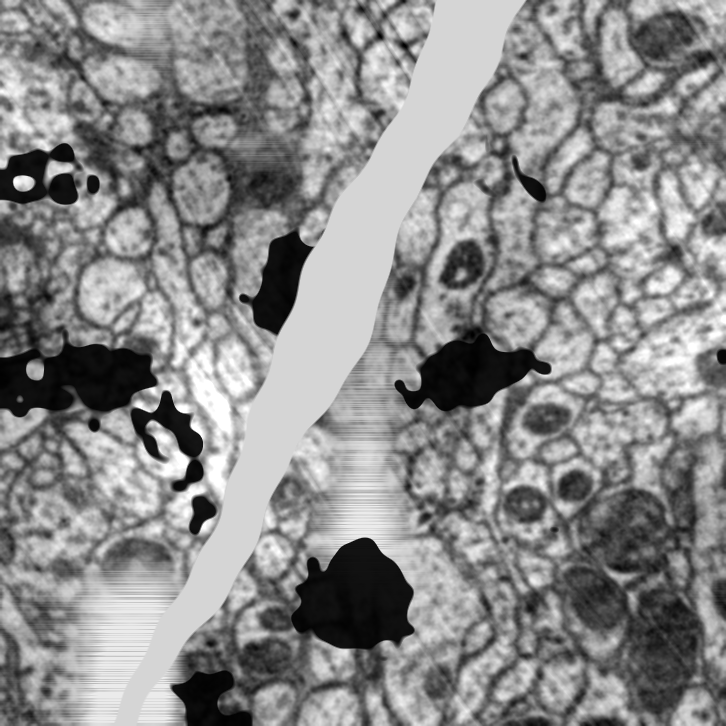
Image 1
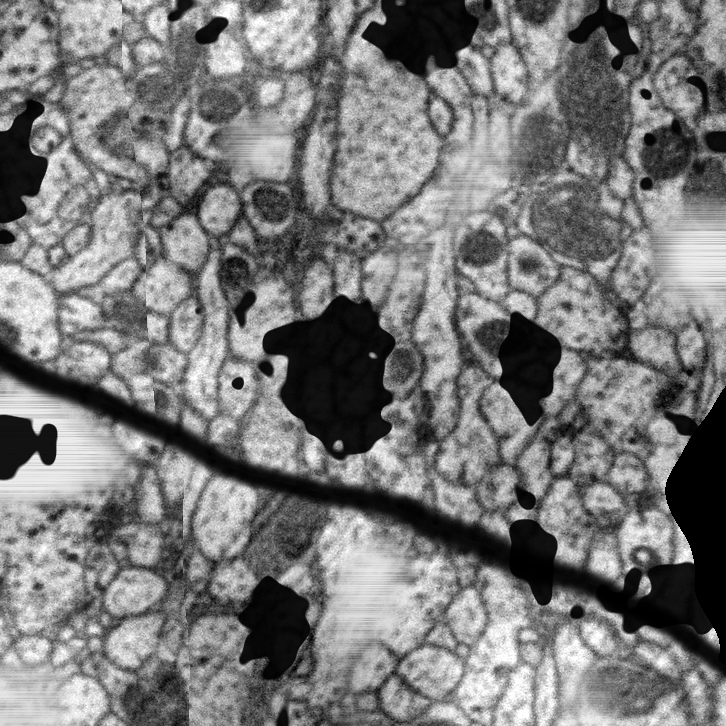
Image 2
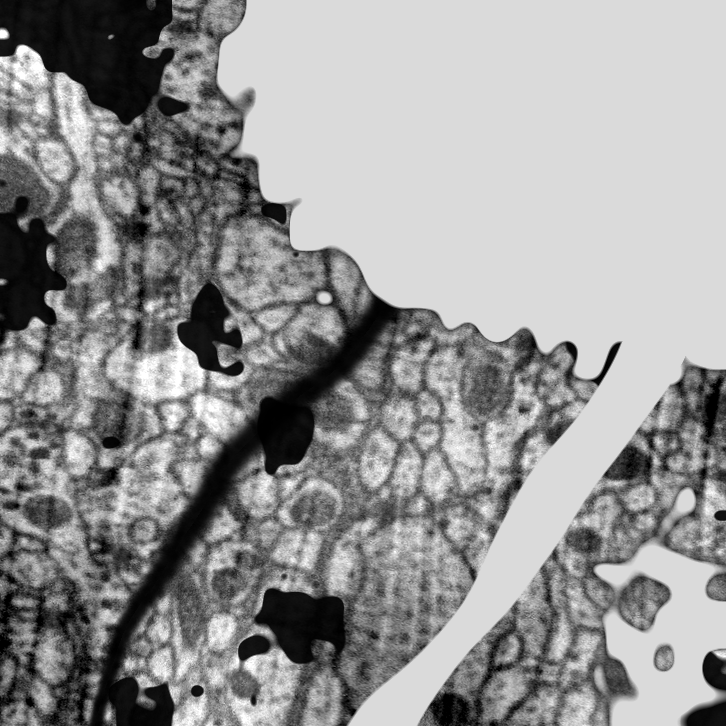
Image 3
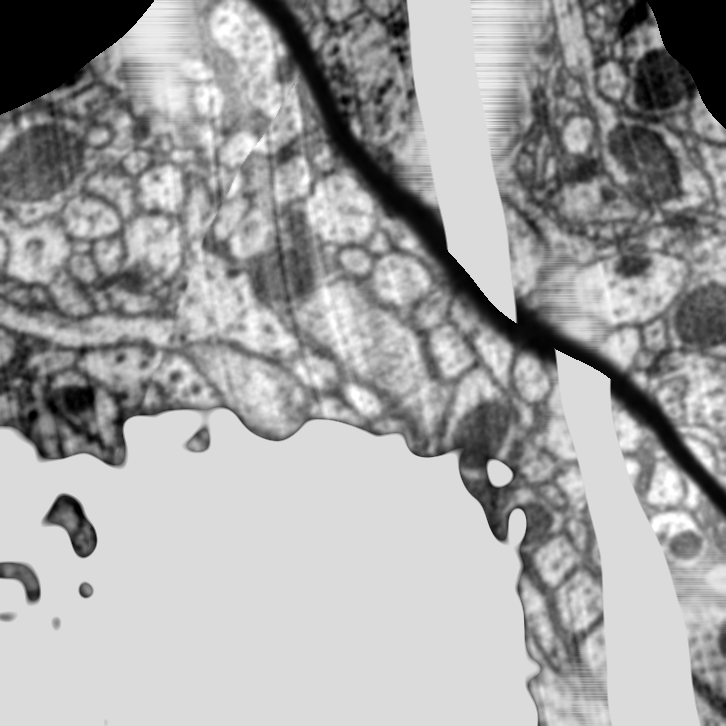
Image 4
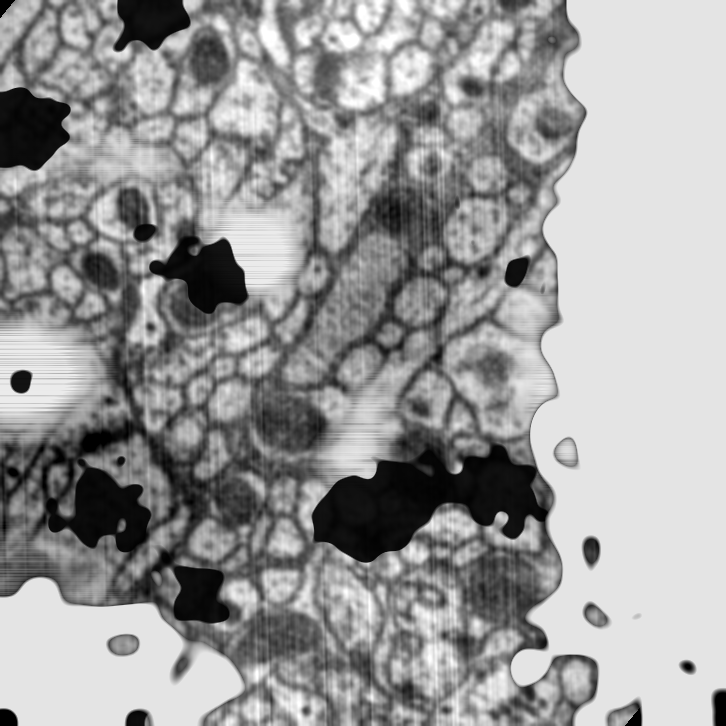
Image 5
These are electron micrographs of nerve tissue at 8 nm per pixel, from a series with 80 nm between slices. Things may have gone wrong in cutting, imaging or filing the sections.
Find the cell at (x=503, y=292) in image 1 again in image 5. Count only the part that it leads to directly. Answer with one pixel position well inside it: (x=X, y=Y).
(x=178, y=204)

